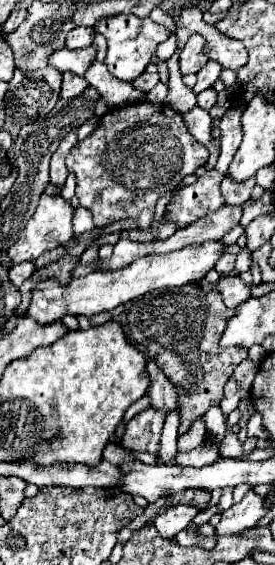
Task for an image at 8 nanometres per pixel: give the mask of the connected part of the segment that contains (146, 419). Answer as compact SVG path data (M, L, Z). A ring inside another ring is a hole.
M147 408L147 410L139 412L137 416L133 416L127 422L121 444L131 452L155 454L159 448L159 436L161 436L163 420L165 420L163 410Z

